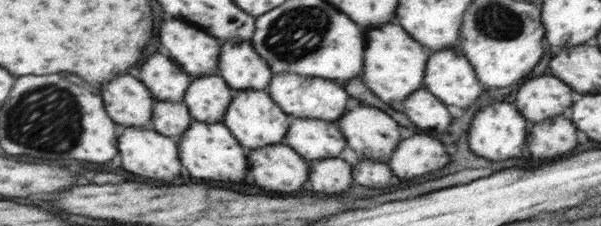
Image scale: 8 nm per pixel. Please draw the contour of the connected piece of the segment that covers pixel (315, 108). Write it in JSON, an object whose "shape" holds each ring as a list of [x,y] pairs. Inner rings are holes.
{"shape":[[[279,72],[273,75],[267,90],[286,114],[295,118],[313,118],[314,120],[326,120],[328,122],[338,122],[339,118],[347,111],[348,96],[340,84],[330,79],[316,78],[302,74],[292,74],[291,72]]]}

